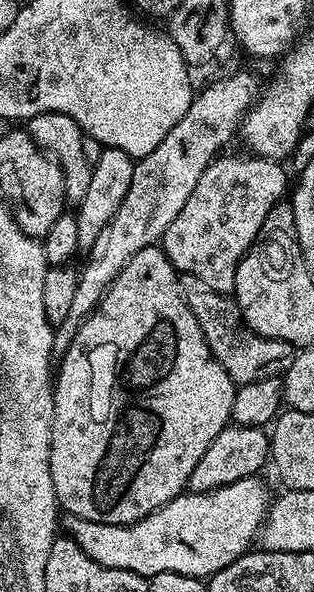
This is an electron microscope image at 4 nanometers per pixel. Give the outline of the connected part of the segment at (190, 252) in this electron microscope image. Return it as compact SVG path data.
M225 155L213 160L209 167L201 176L195 185L195 189L191 193L191 197L187 197L187 205L183 205L183 209L179 209L179 217L175 217L175 221L171 221L171 225L167 229L167 233L160 241L160 248L164 251L165 256L171 261L171 265L181 275L190 275L191 277L199 277L199 281L204 281L206 285L211 285L211 289L215 289L220 295L229 295L235 285L235 273L239 269L239 261L249 251L253 250L253 243L257 236L261 233L263 221L267 221L267 213L271 213L271 209L277 203L282 202L287 195L287 187L285 191L285 171L280 162L276 159L262 159L260 157L248 157L249 159L240 159L237 155Z

